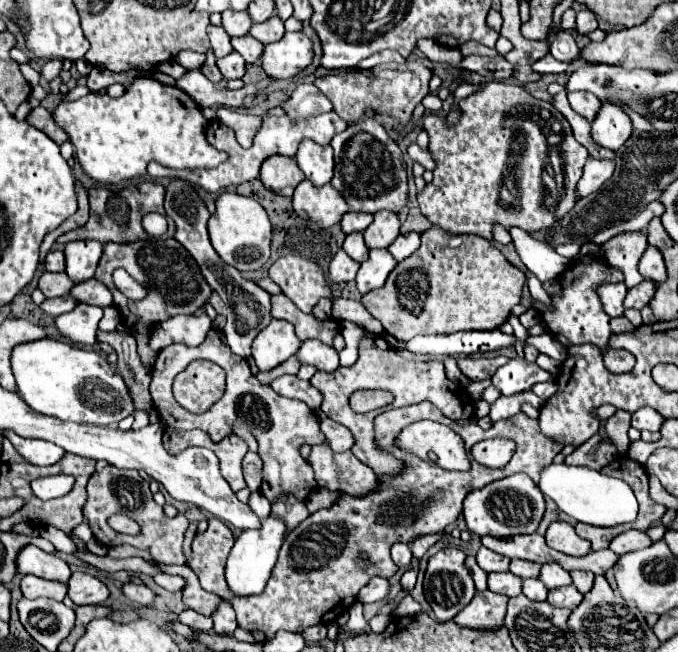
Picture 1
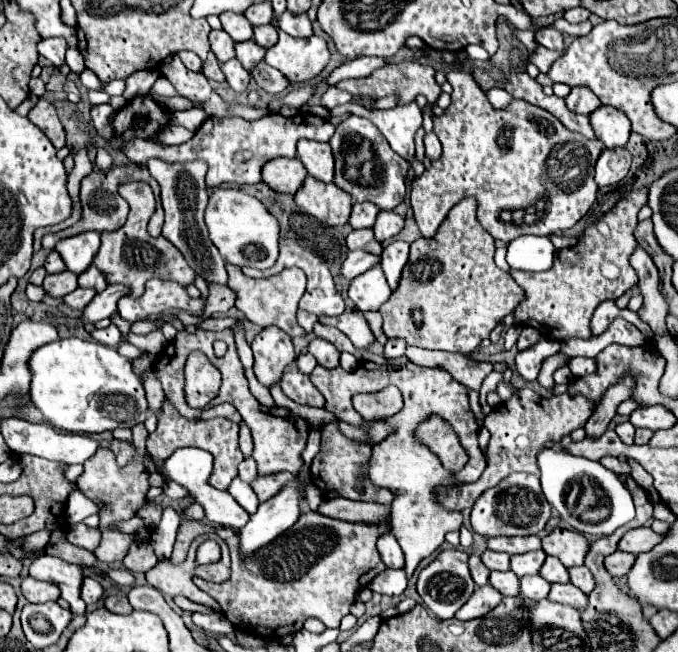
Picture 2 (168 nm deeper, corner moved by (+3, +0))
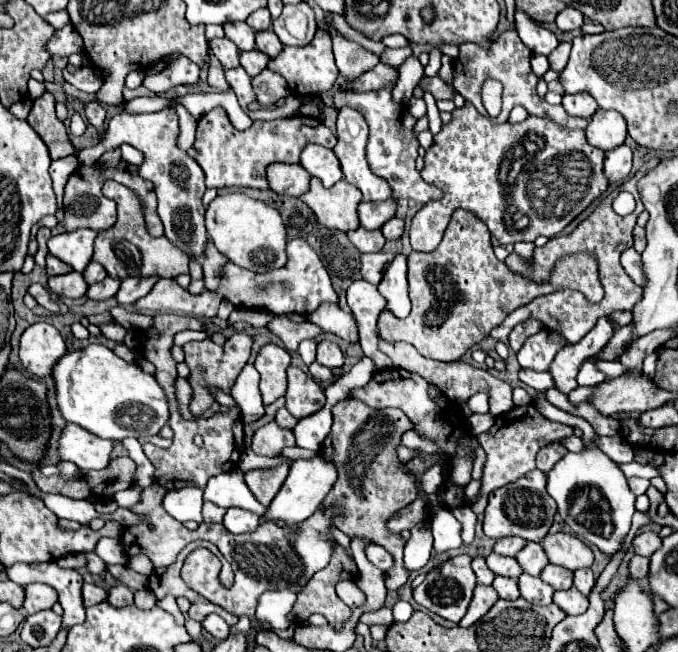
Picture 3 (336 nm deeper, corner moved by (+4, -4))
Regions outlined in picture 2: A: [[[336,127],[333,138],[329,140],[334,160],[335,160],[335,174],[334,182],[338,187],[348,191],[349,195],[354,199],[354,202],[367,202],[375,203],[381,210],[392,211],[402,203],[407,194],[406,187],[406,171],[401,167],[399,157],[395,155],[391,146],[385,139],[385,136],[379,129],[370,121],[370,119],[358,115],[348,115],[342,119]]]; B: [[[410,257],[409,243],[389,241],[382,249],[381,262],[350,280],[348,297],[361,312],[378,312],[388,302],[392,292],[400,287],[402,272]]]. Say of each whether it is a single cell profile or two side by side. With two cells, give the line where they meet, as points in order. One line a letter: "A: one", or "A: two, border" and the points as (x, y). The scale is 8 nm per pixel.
A: one
B: two, border (380, 264), (381, 272), (391, 292)

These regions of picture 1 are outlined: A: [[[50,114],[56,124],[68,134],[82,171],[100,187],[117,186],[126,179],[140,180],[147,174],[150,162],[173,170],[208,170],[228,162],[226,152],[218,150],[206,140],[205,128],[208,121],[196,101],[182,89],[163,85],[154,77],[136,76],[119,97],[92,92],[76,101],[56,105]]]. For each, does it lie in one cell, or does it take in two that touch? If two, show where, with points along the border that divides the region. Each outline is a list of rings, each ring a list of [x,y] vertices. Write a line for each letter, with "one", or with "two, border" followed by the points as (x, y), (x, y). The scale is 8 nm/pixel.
A: one

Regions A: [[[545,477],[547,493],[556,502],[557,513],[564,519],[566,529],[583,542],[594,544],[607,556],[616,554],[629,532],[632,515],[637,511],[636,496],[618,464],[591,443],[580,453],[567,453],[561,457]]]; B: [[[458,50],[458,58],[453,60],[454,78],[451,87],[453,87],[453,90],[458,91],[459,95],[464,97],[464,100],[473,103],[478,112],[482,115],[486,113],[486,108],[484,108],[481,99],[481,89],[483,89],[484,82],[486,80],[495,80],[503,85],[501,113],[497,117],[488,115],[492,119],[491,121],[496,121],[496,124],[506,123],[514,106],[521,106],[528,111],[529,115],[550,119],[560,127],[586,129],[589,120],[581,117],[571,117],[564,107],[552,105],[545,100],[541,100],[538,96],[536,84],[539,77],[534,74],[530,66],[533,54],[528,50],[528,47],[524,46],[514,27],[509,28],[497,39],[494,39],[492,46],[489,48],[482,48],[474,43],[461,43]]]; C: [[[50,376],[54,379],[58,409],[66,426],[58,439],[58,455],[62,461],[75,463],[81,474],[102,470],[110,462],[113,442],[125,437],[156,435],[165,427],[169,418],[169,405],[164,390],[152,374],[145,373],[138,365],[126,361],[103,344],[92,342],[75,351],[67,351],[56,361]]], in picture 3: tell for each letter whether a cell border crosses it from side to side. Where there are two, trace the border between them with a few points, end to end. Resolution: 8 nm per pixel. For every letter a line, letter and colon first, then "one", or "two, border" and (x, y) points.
A: one
B: one
C: two, border (66, 422), (73, 422), (92, 434), (113, 441)

